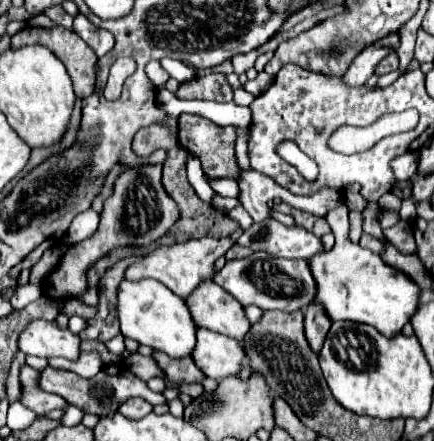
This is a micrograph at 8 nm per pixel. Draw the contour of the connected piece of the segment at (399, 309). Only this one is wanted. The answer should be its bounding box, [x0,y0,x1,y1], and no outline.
[309,204,417,336]

